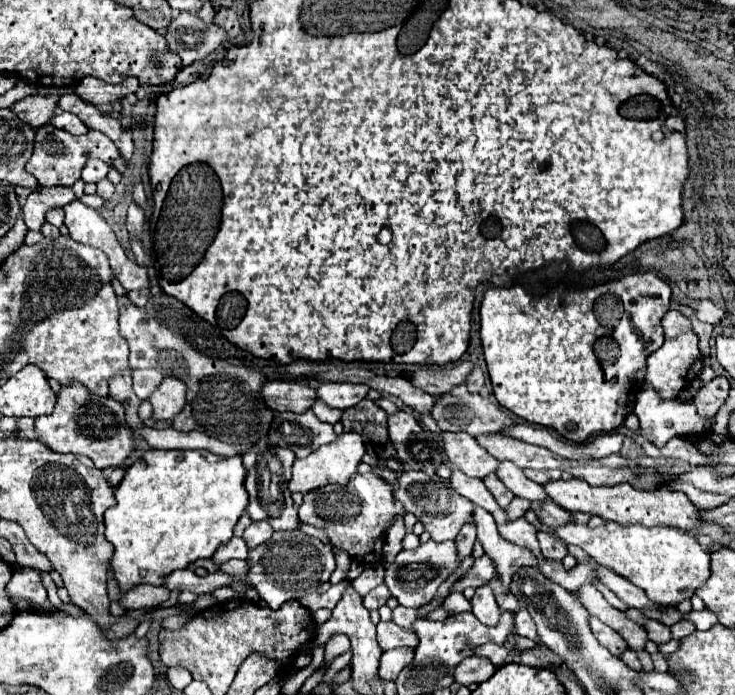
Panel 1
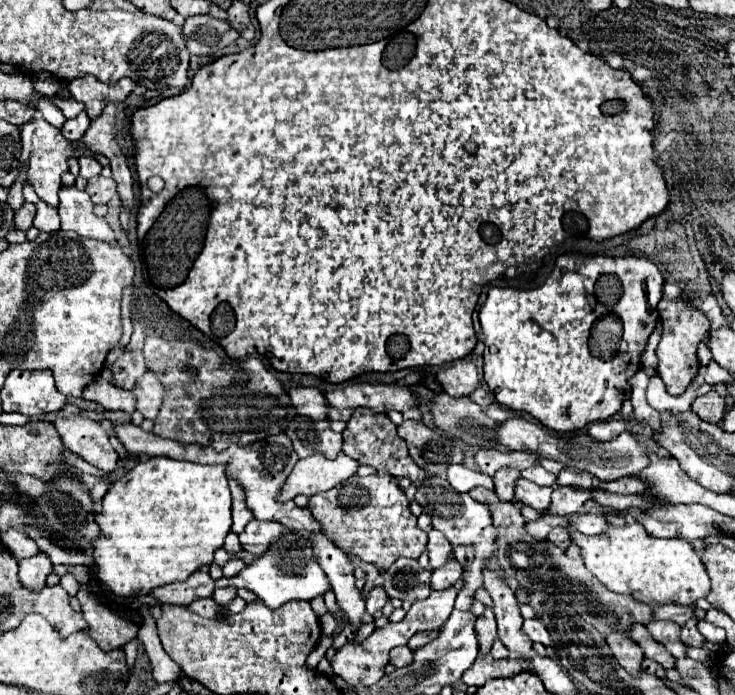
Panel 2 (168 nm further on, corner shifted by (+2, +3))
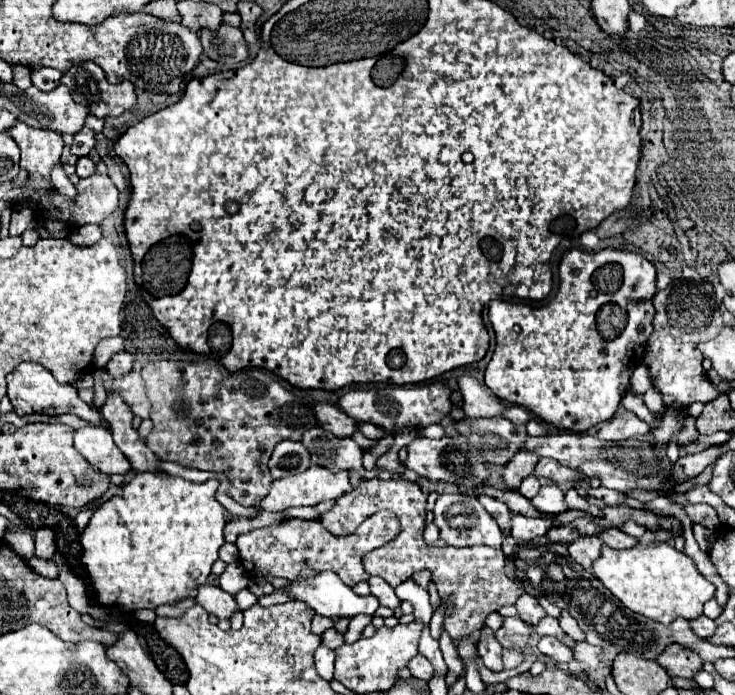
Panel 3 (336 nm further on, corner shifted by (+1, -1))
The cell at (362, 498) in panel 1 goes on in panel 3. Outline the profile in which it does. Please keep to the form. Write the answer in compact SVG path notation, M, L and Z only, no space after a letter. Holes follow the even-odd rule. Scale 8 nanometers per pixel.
M398 476L392 480L362 480L360 486L344 494L336 500L334 510L322 514L320 522L328 532L334 536L348 536L352 534L368 516L378 510L390 508L398 514L402 532L384 548L378 548L366 554L364 568L370 576L382 576L392 588L402 584L402 580L410 578L418 570L430 570L432 580L438 586L442 600L446 602L444 612L444 630L454 638L460 640L462 636L470 636L476 630L482 630L486 624L486 616L498 612L506 604L516 604L516 600L526 594L522 586L512 582L504 572L504 552L486 546L470 546L470 548L452 548L442 540L432 544L432 548L424 542L424 520L426 520L426 500L428 496L420 490L418 484Z

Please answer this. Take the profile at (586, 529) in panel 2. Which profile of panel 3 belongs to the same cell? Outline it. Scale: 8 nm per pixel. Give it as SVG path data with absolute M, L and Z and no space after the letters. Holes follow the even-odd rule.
M608 528L608 530L600 532L598 536L600 536L600 540L602 540L606 546L610 546L610 548L632 548L632 546L640 544L638 538L632 538L632 536L624 534L624 532L620 532L618 528Z

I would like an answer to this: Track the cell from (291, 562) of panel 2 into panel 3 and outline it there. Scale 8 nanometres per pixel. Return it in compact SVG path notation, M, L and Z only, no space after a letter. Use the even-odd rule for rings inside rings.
M322 572L312 578L300 578L292 582L290 590L286 590L290 596L294 596L300 602L306 602L310 608L316 610L316 614L328 616L328 618L354 618L358 614L374 616L378 610L378 598L376 596L358 596L350 586L346 586L334 572Z

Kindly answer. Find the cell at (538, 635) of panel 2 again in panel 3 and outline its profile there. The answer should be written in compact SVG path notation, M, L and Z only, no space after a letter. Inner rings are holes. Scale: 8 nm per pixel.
M544 636L544 638L538 642L538 650L540 650L542 654L550 656L550 658L556 660L556 662L570 662L570 660L574 660L572 650L570 650L568 646L564 646L562 642L558 642L556 638L552 638L552 636Z

